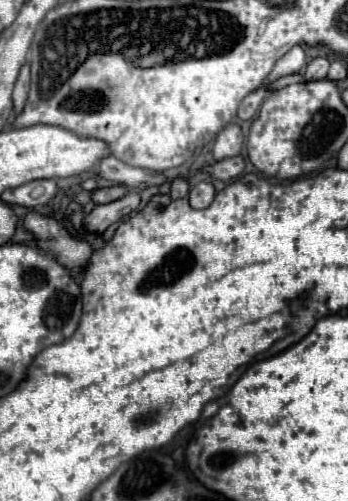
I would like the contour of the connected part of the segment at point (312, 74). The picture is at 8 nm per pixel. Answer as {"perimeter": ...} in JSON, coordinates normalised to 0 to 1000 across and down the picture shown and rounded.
{"perimeter":[[[905,116],[882,128],[876,160],[928,160],[928,156],[940,156],[940,140],[945,140],[945,120],[940,116]]]}

